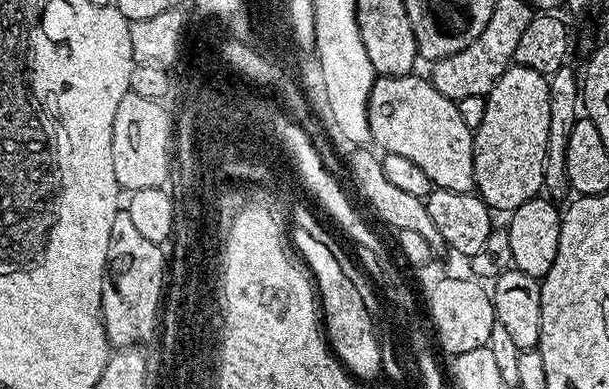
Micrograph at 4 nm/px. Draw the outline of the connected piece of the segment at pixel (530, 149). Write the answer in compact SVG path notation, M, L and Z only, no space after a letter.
M511 64L484 98L486 115L472 135L475 192L489 209L517 209L544 189L546 139L550 131L548 77Z

